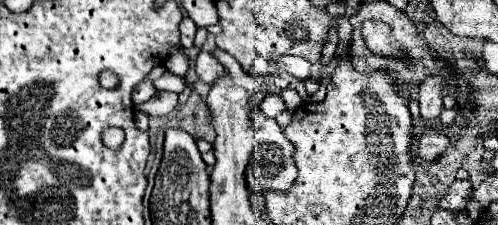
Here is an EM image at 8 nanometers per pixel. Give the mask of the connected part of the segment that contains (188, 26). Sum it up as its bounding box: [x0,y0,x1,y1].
[179,18,197,48]

